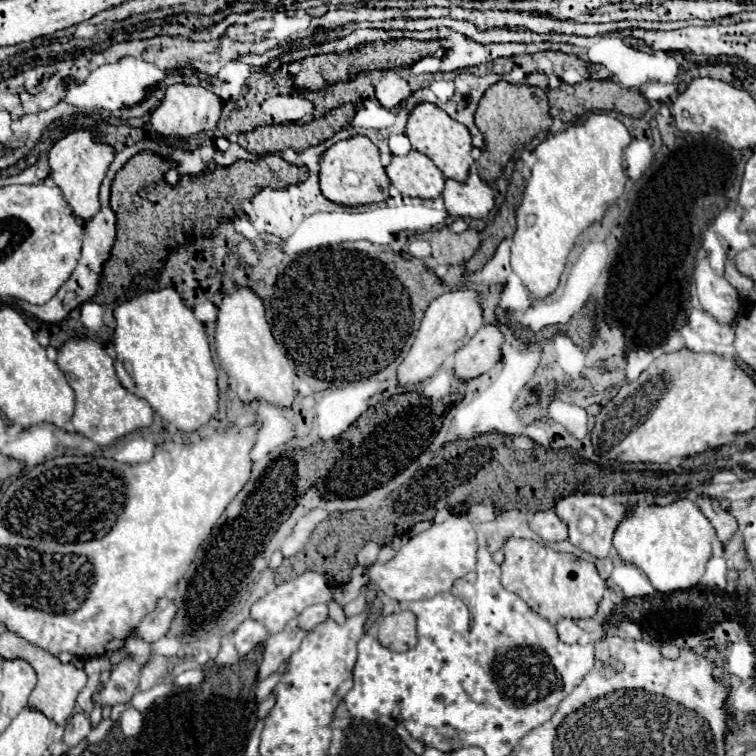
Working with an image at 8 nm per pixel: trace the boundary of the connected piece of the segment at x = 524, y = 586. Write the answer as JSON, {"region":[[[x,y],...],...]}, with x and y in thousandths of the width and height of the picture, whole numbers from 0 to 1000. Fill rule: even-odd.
{"region":[[[683,710],[669,713],[664,731],[667,742],[661,753],[664,753],[667,779],[683,784],[720,819],[725,819],[728,824],[738,824],[743,816],[754,819],[786,816],[804,774],[794,763],[783,742],[775,742],[757,731],[733,729],[730,724],[704,713],[683,713]]]}

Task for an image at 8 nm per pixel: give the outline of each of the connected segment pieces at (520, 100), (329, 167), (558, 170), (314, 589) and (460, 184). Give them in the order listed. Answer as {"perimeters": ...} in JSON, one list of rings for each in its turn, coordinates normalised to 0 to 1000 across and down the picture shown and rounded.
{"perimeters":[[[[659,107],[651,115],[646,115],[646,120],[632,136],[627,157],[630,157],[630,168],[635,171],[643,187],[640,202],[661,216],[669,216],[683,197],[701,189],[704,181],[709,181],[712,176],[725,173],[730,165],[722,123],[696,110],[680,112],[672,107]]],[[[468,179],[434,194],[423,205],[423,250],[442,269],[466,274],[513,263],[513,231],[503,216],[500,194],[484,179]]],[[[780,149],[770,157],[770,163],[754,165],[751,171],[725,179],[714,187],[714,192],[706,197],[712,205],[712,213],[704,221],[704,229],[696,239],[690,271],[683,282],[683,308],[677,313],[677,356],[690,369],[690,374],[712,393],[728,390],[743,364],[751,332],[757,329],[762,313],[786,292],[796,290],[802,282],[802,274],[815,266],[828,242],[828,229],[823,218],[825,194],[836,187],[831,171],[825,163],[804,149]]],[[[405,755],[405,758],[394,761],[392,766],[384,766],[384,769],[376,769],[370,774],[365,774],[352,790],[341,792],[331,806],[331,819],[352,827],[352,832],[357,837],[368,837],[378,824],[389,821],[405,803],[437,795],[439,784],[442,784],[442,776],[431,769],[429,761],[423,761],[418,755]]],[[[622,224],[614,239],[590,237],[585,263],[601,287],[643,287],[653,274],[653,253],[632,234],[630,224]]]]}

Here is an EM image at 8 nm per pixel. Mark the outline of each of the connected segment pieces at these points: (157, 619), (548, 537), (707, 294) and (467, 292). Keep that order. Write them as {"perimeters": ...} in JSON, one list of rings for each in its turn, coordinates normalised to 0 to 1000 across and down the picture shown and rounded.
{"perimeters":[[[[214,790],[214,792],[209,795],[206,806],[204,806],[201,811],[196,811],[196,813],[190,816],[190,821],[183,827],[177,843],[185,843],[185,845],[190,845],[190,848],[196,848],[196,851],[209,848],[212,843],[217,843],[217,840],[222,837],[228,821],[230,821],[230,816],[233,816],[233,808],[235,808],[235,806],[233,806],[230,795]]],[[[733,673],[706,679],[706,681],[701,684],[698,694],[701,694],[701,700],[704,700],[706,705],[714,708],[717,716],[741,718],[741,716],[749,716],[749,713],[751,713],[751,700],[749,700],[749,694],[738,687],[738,681],[733,679]]],[[[931,337],[918,358],[918,377],[926,403],[952,427],[968,427],[976,411],[976,388],[960,372],[955,361],[939,353],[937,337]]],[[[606,380],[606,382],[579,390],[566,403],[558,430],[553,435],[553,443],[550,443],[537,475],[526,485],[529,512],[550,509],[550,507],[558,507],[561,501],[571,499],[595,470],[601,470],[611,456],[616,456],[627,446],[627,440],[635,433],[638,433],[638,390],[632,385]]]]}

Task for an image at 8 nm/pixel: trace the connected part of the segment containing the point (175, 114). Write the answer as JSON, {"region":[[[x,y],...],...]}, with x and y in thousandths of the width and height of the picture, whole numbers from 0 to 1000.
{"region":[[[249,110],[225,112],[217,123],[212,142],[201,149],[201,171],[209,179],[228,179],[228,181],[251,181],[257,176],[283,171],[294,147],[294,131],[283,126],[272,115],[259,115]]]}

